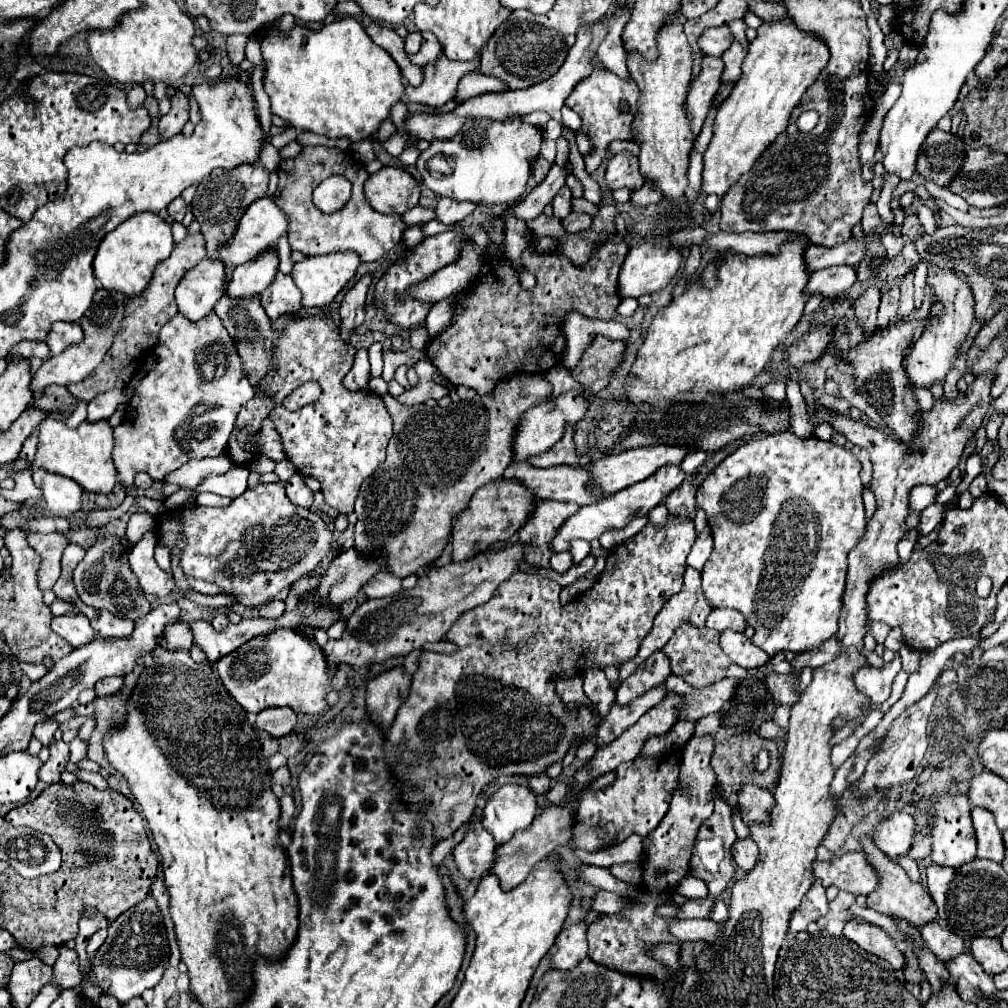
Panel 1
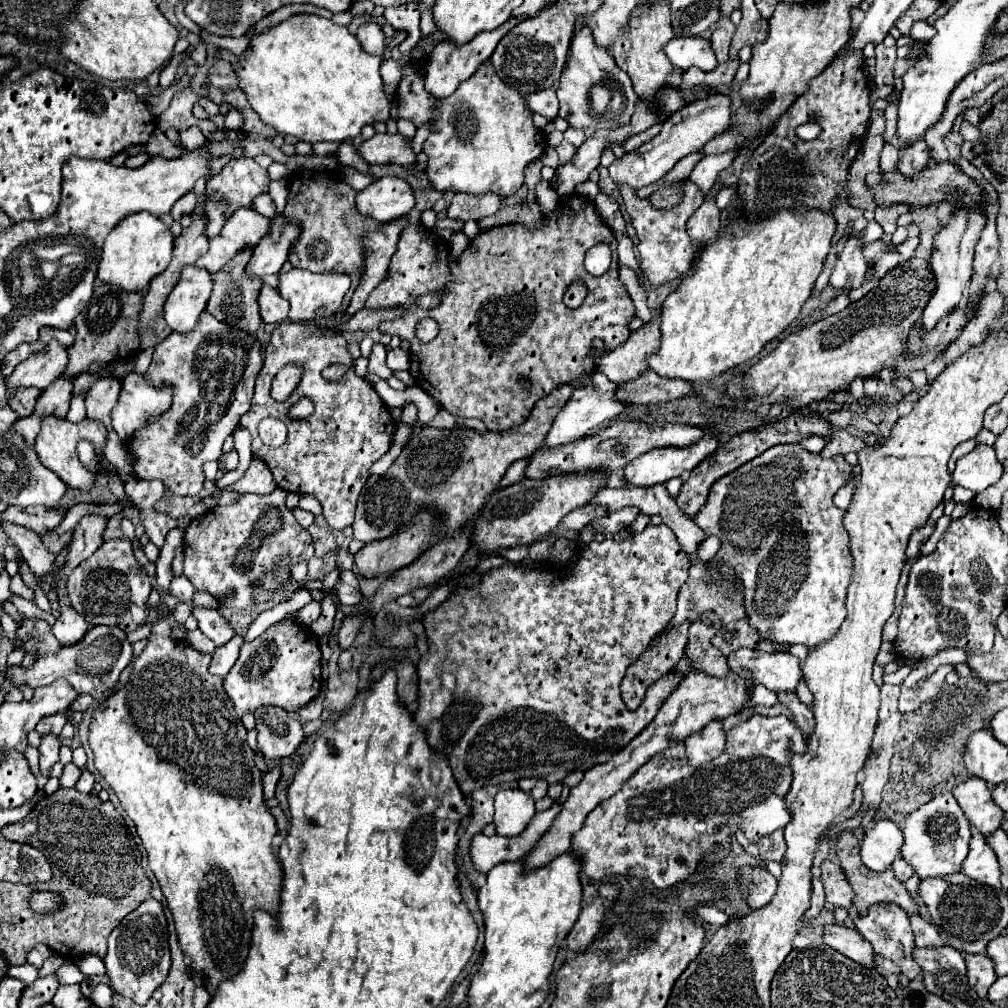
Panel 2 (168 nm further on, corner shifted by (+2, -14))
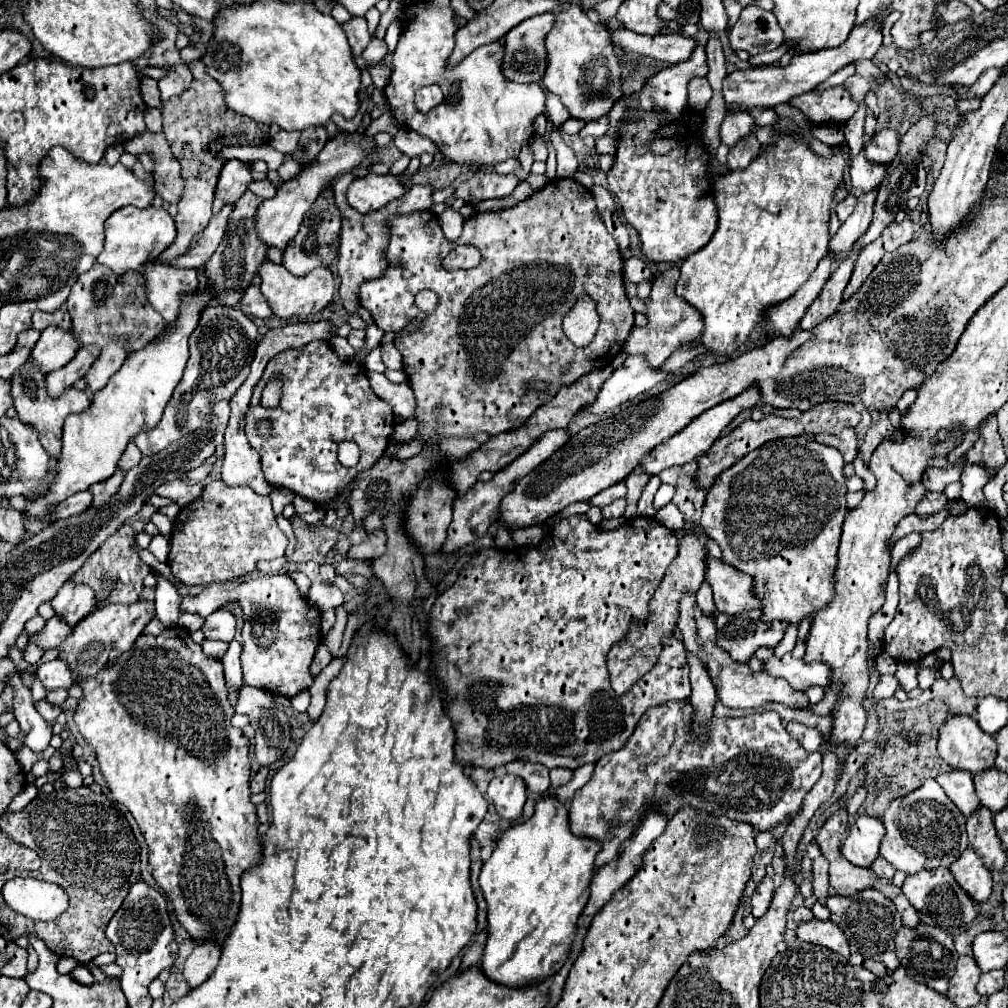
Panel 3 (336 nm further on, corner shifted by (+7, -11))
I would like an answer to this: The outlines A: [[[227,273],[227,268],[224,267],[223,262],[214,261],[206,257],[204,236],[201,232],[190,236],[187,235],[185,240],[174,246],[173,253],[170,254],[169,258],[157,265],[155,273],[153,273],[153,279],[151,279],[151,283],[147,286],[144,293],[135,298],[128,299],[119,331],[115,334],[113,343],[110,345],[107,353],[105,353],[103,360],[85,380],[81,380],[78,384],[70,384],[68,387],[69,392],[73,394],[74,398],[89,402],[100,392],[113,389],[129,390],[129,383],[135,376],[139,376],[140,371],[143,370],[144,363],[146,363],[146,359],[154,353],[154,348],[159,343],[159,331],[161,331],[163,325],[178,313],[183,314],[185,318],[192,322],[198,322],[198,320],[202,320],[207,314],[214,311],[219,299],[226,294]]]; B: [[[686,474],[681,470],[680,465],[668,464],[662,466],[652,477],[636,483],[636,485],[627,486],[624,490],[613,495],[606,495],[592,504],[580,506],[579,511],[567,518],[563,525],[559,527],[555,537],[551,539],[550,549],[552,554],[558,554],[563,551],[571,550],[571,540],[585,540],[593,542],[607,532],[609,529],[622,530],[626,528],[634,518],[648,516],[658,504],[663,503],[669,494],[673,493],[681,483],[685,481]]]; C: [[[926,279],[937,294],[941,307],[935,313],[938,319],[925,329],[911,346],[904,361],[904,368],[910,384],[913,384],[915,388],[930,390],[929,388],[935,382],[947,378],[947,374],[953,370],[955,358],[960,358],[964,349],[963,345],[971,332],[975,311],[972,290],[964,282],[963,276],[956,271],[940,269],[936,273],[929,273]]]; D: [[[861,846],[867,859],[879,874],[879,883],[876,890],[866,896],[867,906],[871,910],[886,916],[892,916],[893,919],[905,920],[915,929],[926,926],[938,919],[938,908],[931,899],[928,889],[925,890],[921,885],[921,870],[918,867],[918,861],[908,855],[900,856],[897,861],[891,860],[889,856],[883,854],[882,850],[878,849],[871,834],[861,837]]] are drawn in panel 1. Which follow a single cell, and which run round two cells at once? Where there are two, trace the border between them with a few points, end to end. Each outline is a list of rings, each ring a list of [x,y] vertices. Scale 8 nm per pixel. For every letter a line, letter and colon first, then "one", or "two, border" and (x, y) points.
A: two, border (206, 257), (203, 257), (194, 265), (176, 285), (174, 301), (179, 312)
B: one
C: one
D: two, border (895, 861), (910, 879), (920, 883)

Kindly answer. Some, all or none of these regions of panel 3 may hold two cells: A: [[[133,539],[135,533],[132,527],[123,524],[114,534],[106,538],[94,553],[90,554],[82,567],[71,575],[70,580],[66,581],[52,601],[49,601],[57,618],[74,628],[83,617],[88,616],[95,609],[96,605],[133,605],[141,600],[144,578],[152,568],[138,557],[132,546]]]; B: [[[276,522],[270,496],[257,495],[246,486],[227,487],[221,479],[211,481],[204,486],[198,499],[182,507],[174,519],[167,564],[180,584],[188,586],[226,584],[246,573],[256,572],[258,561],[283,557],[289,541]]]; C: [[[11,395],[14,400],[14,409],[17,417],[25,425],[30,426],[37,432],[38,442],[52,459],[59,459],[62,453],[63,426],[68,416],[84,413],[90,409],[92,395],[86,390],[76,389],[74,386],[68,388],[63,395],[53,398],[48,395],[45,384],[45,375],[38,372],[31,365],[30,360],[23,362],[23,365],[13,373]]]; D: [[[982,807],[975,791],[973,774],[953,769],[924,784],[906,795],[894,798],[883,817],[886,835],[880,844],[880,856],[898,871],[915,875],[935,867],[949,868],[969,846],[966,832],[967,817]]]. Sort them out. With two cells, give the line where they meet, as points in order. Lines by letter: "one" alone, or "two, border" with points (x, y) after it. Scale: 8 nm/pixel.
A: two, border (68, 580), (89, 586), (94, 593), (94, 602), (96, 604)
B: one
C: one
D: two, border (934, 780), (940, 785), (951, 802), (966, 817)

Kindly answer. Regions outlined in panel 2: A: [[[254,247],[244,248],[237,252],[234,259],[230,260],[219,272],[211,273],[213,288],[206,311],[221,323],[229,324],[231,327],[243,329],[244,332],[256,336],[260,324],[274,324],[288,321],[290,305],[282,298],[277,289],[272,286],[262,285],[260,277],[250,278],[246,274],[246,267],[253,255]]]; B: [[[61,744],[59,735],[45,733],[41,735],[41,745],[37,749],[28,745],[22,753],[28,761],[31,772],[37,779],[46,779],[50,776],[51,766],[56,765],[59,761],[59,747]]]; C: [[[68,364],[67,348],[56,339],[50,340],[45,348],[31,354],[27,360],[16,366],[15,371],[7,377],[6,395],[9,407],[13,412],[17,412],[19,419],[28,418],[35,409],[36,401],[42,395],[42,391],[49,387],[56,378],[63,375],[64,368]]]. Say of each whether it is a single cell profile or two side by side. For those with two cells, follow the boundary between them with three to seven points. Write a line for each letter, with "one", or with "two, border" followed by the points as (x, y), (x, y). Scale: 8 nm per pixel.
A: two, border (262, 285), (257, 296), (258, 311), (262, 321)
B: two, border (38, 748), (39, 763), (41, 777)
C: two, border (42, 390), (33, 386), (21, 386), (7, 396)

